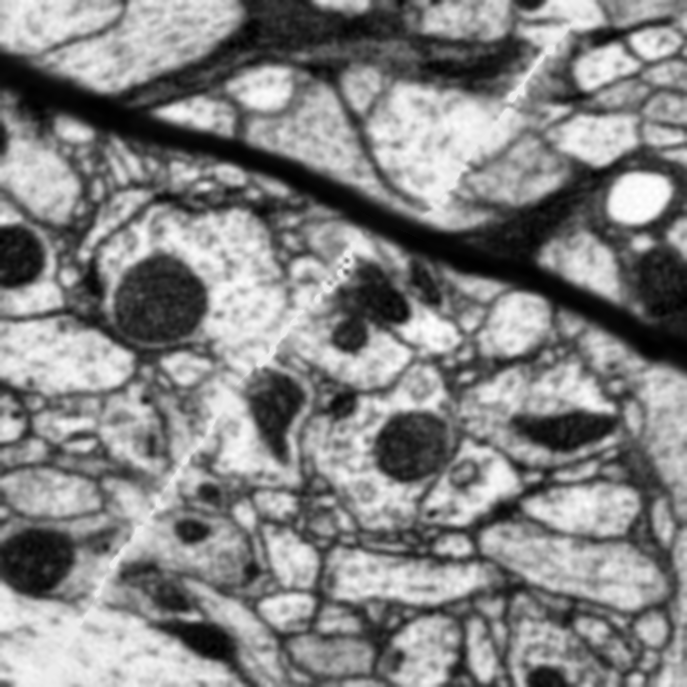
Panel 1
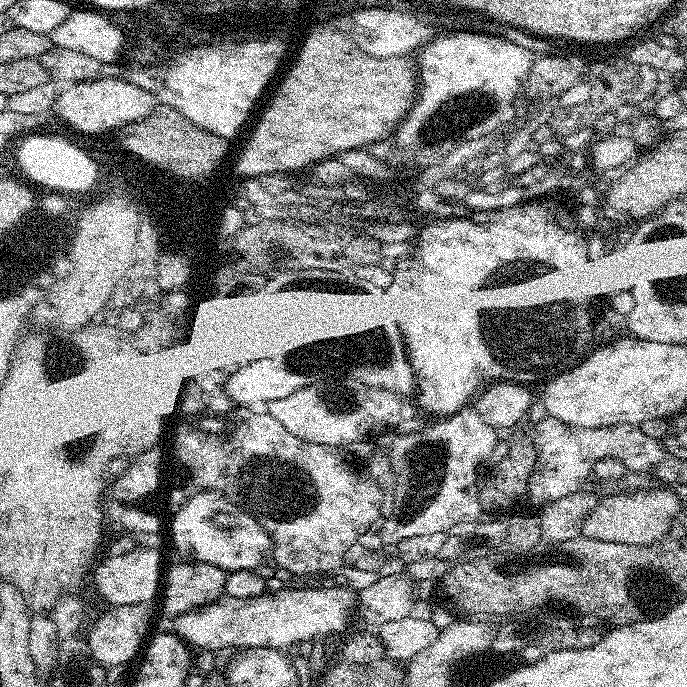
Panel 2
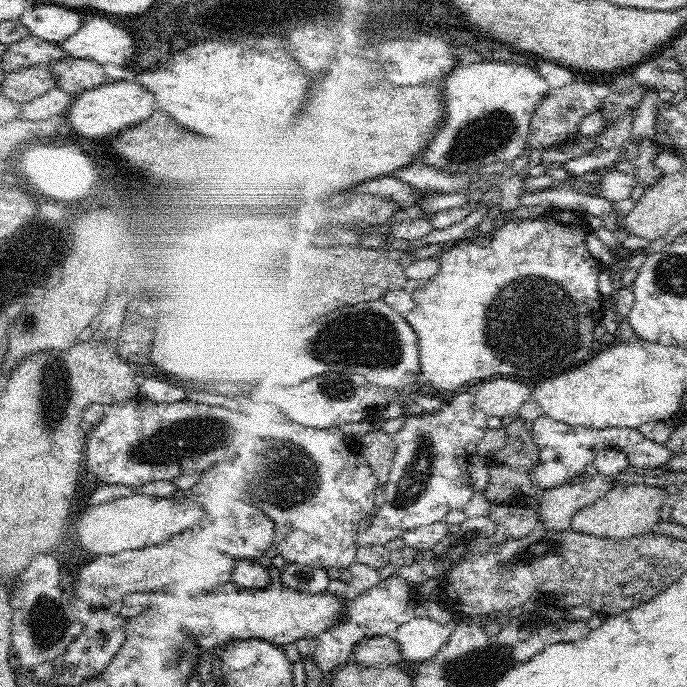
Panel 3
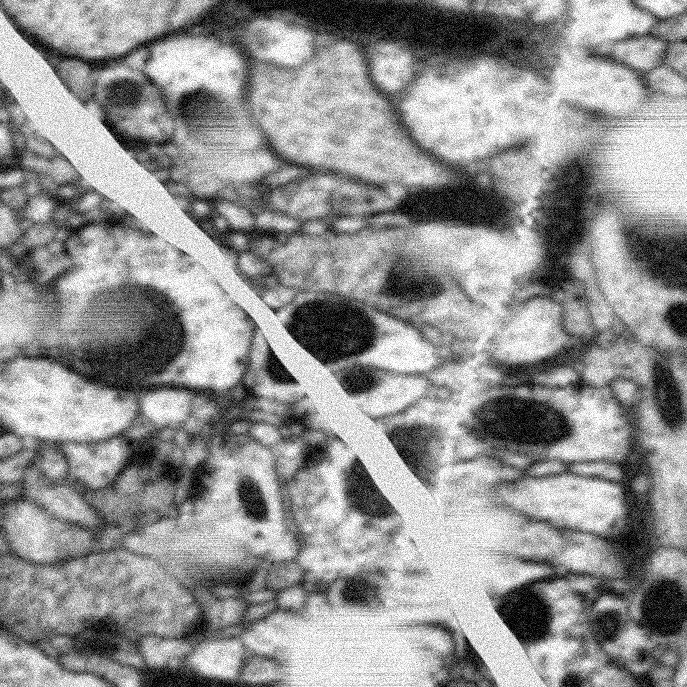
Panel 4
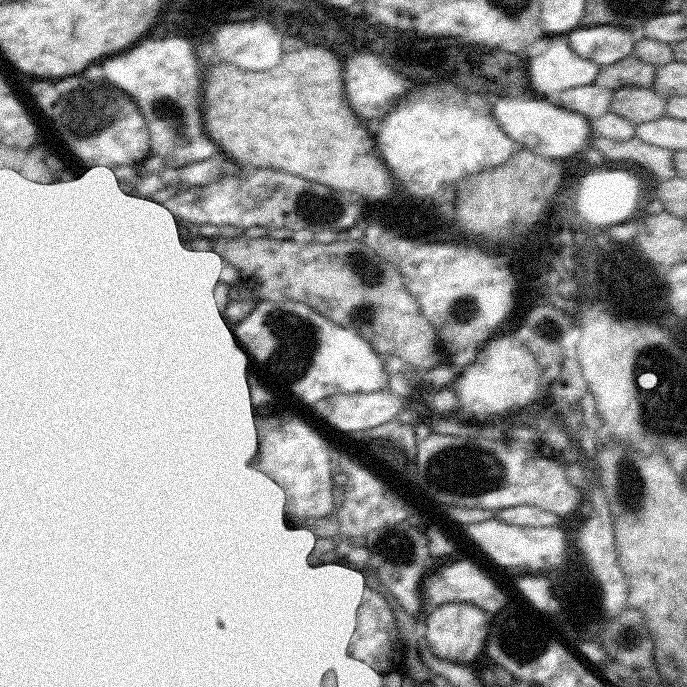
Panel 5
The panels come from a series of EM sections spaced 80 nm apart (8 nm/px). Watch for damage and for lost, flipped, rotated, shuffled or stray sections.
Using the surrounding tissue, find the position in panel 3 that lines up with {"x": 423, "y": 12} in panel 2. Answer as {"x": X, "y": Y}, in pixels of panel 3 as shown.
{"x": 441, "y": 44}

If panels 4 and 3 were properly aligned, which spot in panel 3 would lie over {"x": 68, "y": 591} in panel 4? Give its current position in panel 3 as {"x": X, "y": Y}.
{"x": 580, "y": 567}

